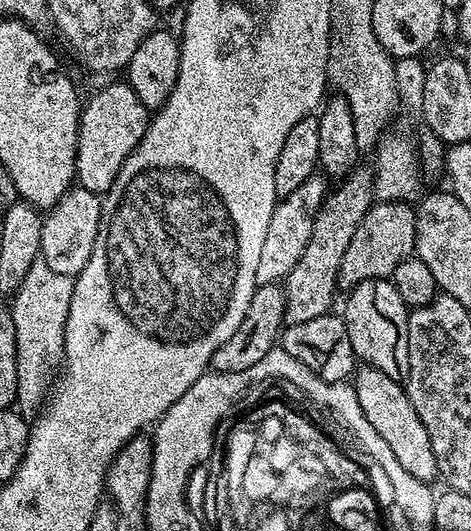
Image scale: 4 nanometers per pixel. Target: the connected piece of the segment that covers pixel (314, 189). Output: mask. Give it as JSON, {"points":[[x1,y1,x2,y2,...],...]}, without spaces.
{"points":[[322,174,311,176,293,194,282,197,273,210,273,218,269,218,269,230,265,234,265,242,261,245,261,258,257,261,256,285,278,284,287,279,287,275,297,266,297,258,305,254,305,246,309,246,309,238,313,234,313,222,328,195,328,177]]}

